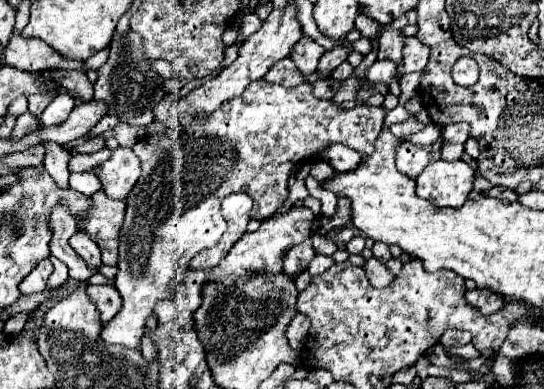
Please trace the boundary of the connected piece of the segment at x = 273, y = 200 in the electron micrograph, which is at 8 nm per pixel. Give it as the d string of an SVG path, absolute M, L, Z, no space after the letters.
M264 79L252 81L244 93L232 101L226 101L220 109L216 109L210 119L196 117L200 123L190 123L180 131L166 129L160 135L146 135L132 145L132 151L142 161L142 175L130 197L126 199L126 219L122 225L120 237L120 259L118 259L118 275L116 289L122 297L122 311L108 325L104 325L100 337L102 341L118 343L124 347L140 347L140 339L144 335L146 319L152 315L156 301L168 297L170 283L188 271L190 259L212 245L222 237L222 213L220 203L226 195L244 191L254 199L252 217L262 221L276 213L286 197L288 197L288 177L292 169L302 159L316 157L326 145L342 143L360 155L374 153L374 141L380 133L386 112L382 106L358 105L350 111L340 111L340 105L332 105L332 101L316 99L312 95L312 85L298 87L282 87L268 83Z

